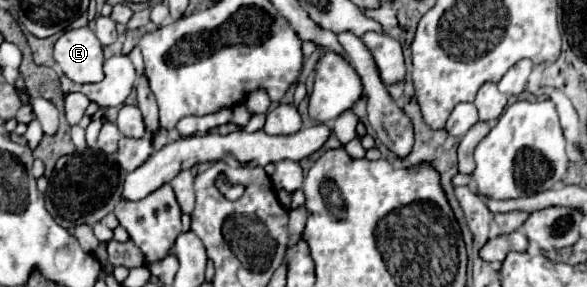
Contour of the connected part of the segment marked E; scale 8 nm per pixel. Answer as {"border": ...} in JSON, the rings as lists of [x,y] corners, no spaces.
{"border":[[[87,26],[67,30],[55,42],[53,58],[61,74],[77,84],[103,80],[103,48],[95,32]]]}

